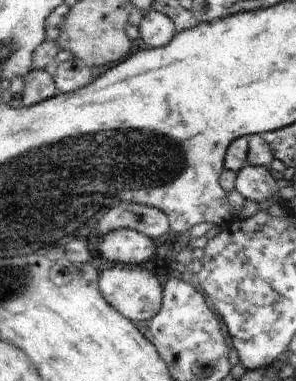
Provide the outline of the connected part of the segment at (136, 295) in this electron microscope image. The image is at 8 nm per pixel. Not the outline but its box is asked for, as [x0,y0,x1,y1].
[101,267,160,325]

